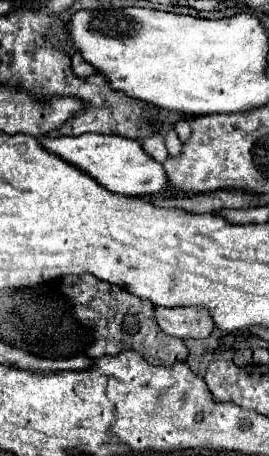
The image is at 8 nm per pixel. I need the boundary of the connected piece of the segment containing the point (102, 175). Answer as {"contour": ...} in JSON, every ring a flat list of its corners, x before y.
{"contour":[[80,134,80,136,42,136,38,140,42,148,56,154,58,158,66,160,74,168,82,170,90,178,94,178,100,186,114,194,124,196,152,196,164,190,166,186,166,172,164,166,150,160,150,156,142,150,138,140,130,140,118,134]]}

